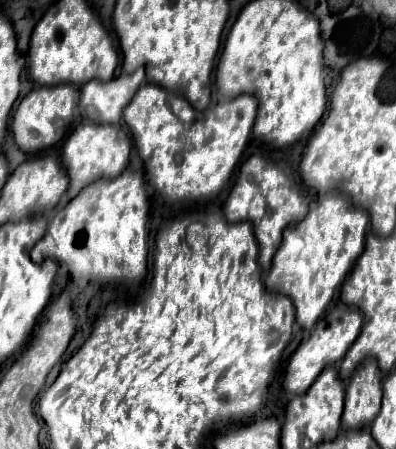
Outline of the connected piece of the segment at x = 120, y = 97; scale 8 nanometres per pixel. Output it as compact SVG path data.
M144 67L136 69L130 75L122 73L110 81L92 79L82 85L80 111L86 119L94 119L94 123L118 123L122 119L122 109L142 83Z

